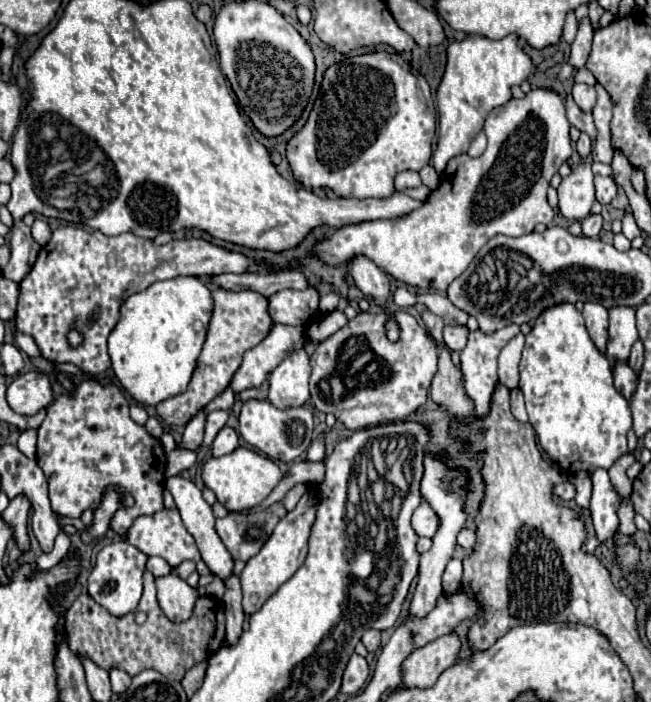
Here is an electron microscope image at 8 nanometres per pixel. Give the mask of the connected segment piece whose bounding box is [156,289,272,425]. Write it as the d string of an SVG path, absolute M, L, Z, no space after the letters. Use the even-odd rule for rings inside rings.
M212 291L214 297L214 313L208 329L206 343L198 357L198 365L194 369L192 381L188 389L176 397L168 397L156 405L158 415L170 425L186 425L206 403L210 403L216 395L220 395L228 385L236 369L240 367L244 351L256 347L270 331L272 319L268 315L268 299L256 291Z

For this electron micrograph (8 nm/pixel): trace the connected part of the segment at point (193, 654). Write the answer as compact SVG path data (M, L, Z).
M144 571L144 593L138 609L148 613L142 625L136 625L134 613L112 617L102 605L96 605L92 597L80 595L66 611L66 633L70 649L74 653L90 655L92 661L104 669L120 667L128 675L138 675L144 669L154 669L172 681L180 681L188 669L212 657L212 653L224 645L224 603L216 597L214 607L202 607L200 611L196 609L192 619L182 623L168 621L156 601L154 575Z

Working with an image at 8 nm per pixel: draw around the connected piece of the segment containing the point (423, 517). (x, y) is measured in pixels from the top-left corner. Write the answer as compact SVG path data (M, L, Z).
M420 503L418 509L412 515L412 529L418 537L432 537L438 529L438 521L436 521L436 513L432 513L432 509L428 507L428 503Z

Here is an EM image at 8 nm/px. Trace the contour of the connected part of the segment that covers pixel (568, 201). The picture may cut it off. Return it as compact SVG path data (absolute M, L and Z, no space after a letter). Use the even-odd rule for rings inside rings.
M580 163L558 187L560 213L570 221L582 221L590 215L594 197L594 174L591 163Z

